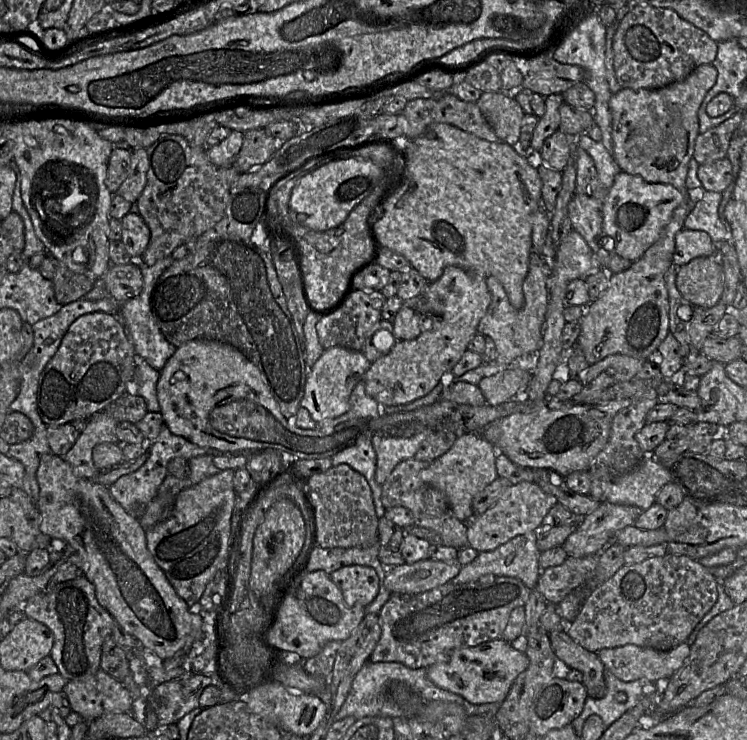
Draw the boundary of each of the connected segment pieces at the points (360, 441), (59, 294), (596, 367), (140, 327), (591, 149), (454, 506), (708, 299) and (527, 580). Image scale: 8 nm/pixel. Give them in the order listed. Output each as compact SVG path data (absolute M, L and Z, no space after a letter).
M359 437L354 445L338 452L330 459L334 466L348 464L366 478L372 491L376 515L380 519L385 516L386 508L382 503L382 485L378 484L375 478L377 457L371 439Z
M52 256L55 273L52 278L55 298L62 306L75 302L93 288L95 281L92 278L71 271L64 263Z
M611 354L594 364L590 364L578 375L578 380L584 385L601 373L607 372L616 382L629 381L636 376L644 362L644 359L625 354Z
M170 255L157 261L152 266L141 264L140 268L143 276L142 291L138 296L121 303L120 311L117 316L117 318L121 320L124 325L128 337L134 346L135 353L139 359L145 360L152 368L158 370L159 372L177 348L169 343L160 331L159 326L157 325L157 322L151 312L150 297L157 280L163 272L171 266L173 261L174 259Z
M587 133L578 136L578 145L593 158L599 180L607 189L610 189L615 176L622 171L613 155L608 152L601 141L594 141Z
M466 433L458 436L453 446L431 465L420 471L420 478L438 489L447 499L454 515L468 523L474 518L472 502L474 497L497 477L496 448L478 433Z
M700 256L677 268L676 287L692 306L710 308L724 291L723 267L714 256Z
M536 531L528 532L514 537L492 551L480 552L477 558L471 563L463 566L459 574L450 582L454 584L462 584L479 581L481 576L491 573L496 577L509 576L517 578L530 590L536 588L542 571L538 564L541 552L536 545L536 536Z

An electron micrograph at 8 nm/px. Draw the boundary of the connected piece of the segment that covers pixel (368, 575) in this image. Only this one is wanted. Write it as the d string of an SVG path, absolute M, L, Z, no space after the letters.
M362 565L344 566L332 572L329 576L341 590L345 602L350 607L366 607L379 593L379 577L372 567Z

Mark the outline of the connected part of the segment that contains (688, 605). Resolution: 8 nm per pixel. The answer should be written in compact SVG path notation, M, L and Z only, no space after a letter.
M667 553L637 564L624 564L610 579L589 592L577 617L568 627L566 625L566 631L576 643L591 652L627 644L668 651L687 642L693 629L717 599L718 580L707 567L688 556Z

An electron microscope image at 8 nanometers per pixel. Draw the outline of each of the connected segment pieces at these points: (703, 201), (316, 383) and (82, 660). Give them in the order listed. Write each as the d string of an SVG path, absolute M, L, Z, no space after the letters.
M702 191L696 196L696 203L684 221L684 229L707 232L717 245L722 241L730 241L730 227L722 221L718 208L722 194L715 191Z
M341 346L325 349L307 375L300 406L309 411L316 423L341 416L350 409L351 391L363 379L370 365L371 362L361 351Z
M84 575L44 590L27 601L26 617L45 625L54 636L50 656L67 681L87 679L100 669L102 645L112 635L115 619L96 598L95 586Z

